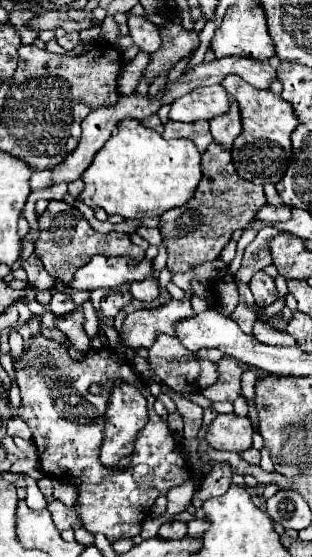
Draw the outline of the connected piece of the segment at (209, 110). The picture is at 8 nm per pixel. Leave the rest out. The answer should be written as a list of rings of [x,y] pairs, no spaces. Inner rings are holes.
[[[209,85],[209,87],[197,87],[191,93],[183,95],[181,99],[175,99],[171,103],[171,121],[199,121],[199,119],[213,119],[219,115],[225,115],[229,111],[229,95],[221,85]]]

